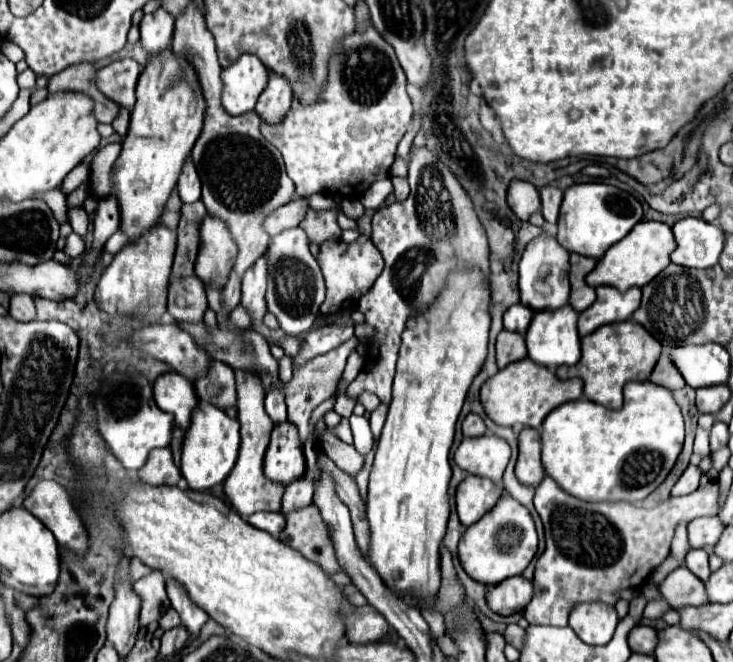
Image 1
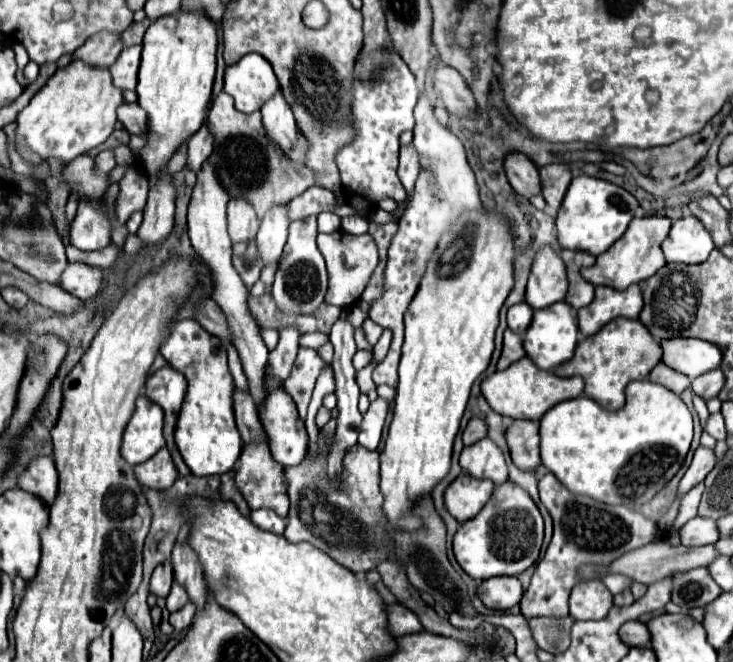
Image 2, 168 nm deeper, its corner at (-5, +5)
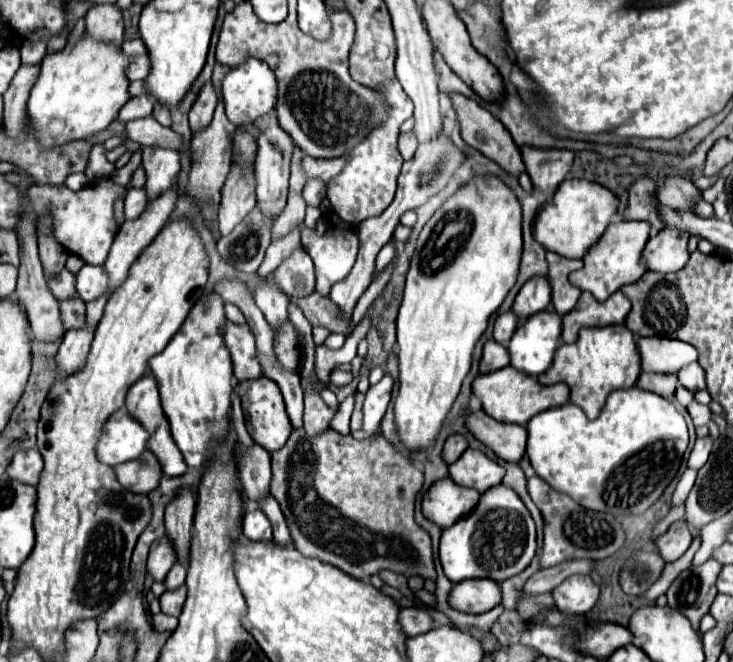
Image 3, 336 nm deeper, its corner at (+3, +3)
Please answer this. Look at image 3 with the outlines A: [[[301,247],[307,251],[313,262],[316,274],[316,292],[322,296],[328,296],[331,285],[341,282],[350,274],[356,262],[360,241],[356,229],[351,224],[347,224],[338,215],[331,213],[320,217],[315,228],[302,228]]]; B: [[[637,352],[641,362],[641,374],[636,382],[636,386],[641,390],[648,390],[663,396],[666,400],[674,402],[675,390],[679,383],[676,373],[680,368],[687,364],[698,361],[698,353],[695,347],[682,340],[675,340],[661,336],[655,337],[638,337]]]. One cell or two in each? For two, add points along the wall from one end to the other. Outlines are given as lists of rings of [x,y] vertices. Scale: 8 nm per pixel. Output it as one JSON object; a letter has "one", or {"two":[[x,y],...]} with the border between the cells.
{"A":"one","B":{"two":[[642,371],[672,372],[675,374]]}}

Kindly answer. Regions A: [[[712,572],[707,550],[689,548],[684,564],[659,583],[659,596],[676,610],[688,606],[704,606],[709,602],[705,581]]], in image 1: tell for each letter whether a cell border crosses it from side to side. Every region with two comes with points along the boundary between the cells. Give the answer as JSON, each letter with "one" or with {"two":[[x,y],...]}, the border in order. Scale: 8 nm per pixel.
{"A":{"two":[[684,563],[694,573],[704,582]]}}

